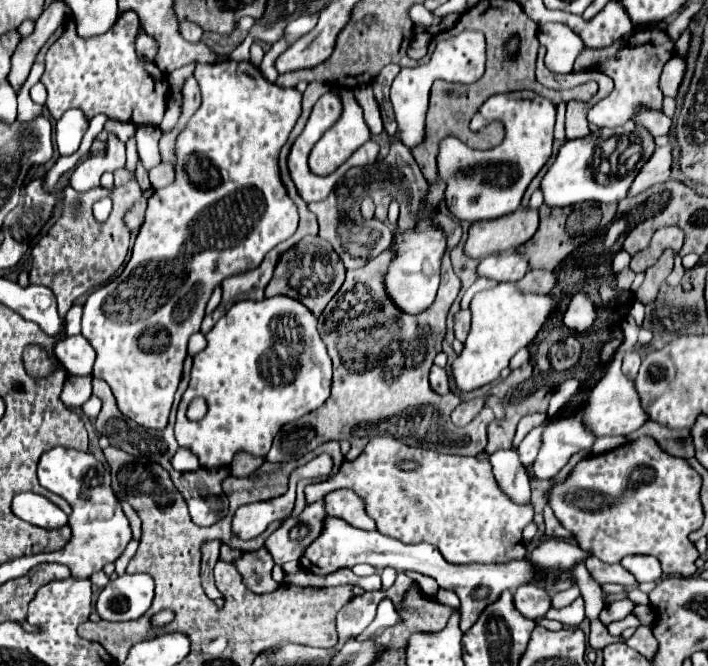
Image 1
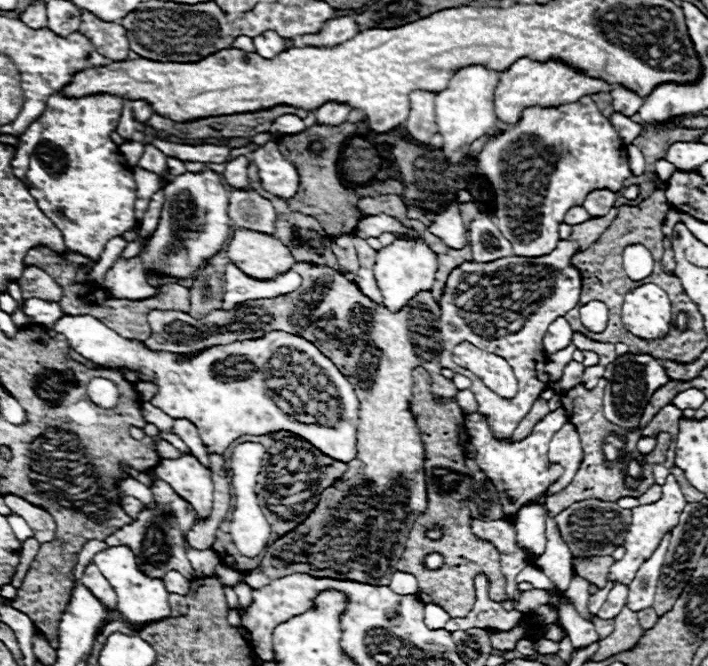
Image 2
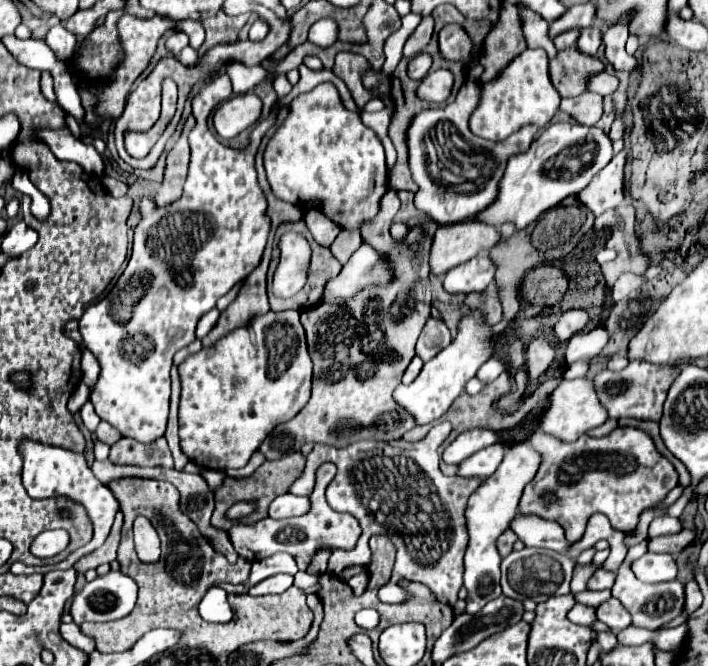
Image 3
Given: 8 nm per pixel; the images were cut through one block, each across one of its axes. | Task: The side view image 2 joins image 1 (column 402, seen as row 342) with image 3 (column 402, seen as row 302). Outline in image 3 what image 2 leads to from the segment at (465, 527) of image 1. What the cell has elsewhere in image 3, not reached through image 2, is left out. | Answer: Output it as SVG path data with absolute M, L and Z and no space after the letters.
M438 422L420 442L376 442L364 440L346 448L322 446L308 454L302 476L292 484L290 492L296 496L310 496L314 490L316 470L324 462L332 462L338 468L336 478L330 482L328 504L336 512L348 512L358 518L362 536L354 550L334 550L329 558L327 572L340 576L342 568L362 564L368 566L368 540L374 534L388 532L398 548L392 580L414 580L432 588L438 600L454 606L458 590L462 588L464 552L468 546L466 528L466 502L470 494L486 478L448 478L438 468L438 448L450 434L450 422Z

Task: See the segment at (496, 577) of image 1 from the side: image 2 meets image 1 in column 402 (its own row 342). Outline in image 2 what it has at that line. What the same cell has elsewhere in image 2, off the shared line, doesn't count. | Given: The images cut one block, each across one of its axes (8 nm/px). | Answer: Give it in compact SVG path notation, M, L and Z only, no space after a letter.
M564 316L556 318L550 326L548 326L548 332L544 336L544 352L550 356L554 352L560 352L564 350L570 342L572 342L572 328L568 324L568 320Z

